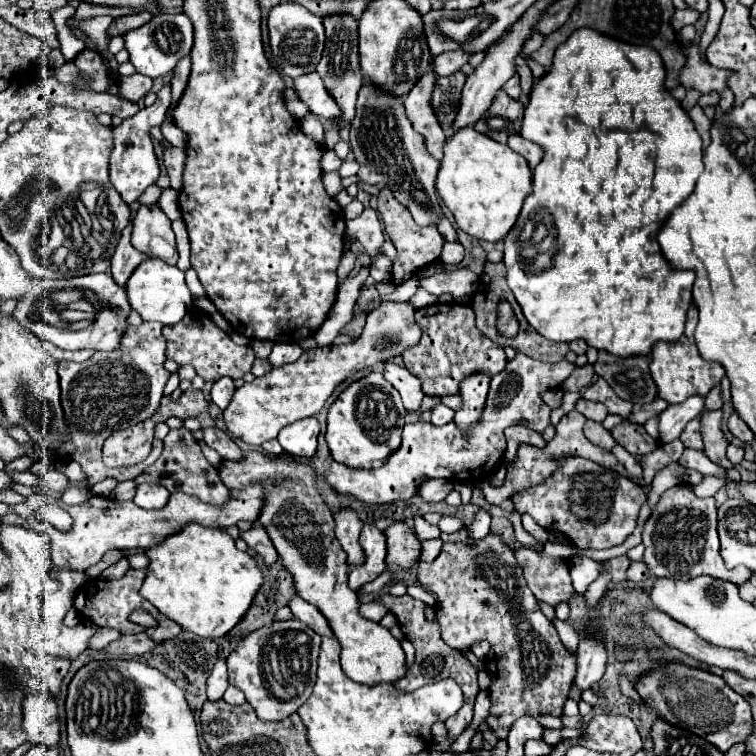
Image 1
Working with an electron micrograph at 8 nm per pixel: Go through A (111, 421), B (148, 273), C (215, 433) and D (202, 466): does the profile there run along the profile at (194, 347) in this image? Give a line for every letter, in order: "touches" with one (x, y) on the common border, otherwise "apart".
A: touches (165, 342)
B: touches (179, 320)
C: apart
D: apart

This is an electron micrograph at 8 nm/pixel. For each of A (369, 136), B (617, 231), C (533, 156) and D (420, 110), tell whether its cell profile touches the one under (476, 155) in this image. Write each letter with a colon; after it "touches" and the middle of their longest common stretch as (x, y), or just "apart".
A: touches (436, 175)
B: touches (521, 206)
C: touches (520, 154)
D: touches (443, 148)

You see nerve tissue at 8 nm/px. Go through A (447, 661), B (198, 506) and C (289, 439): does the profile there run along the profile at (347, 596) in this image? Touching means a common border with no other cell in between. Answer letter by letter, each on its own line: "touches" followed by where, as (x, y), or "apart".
A: touches (401, 678)
B: touches (262, 505)
C: touches (291, 456)

